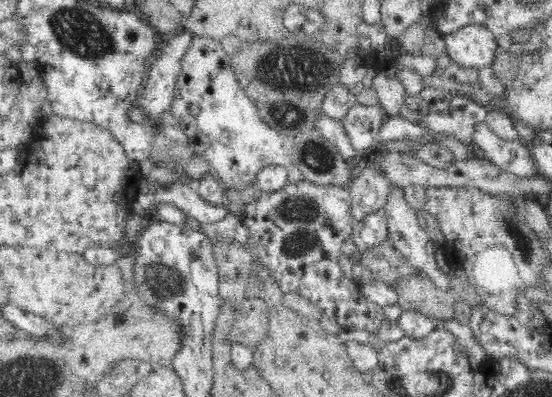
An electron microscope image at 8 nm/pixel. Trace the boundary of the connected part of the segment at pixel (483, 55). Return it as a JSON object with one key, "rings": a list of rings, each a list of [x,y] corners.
{"rings":[[[470,23],[445,36],[450,58],[460,67],[490,67],[497,57],[495,33],[485,23]]]}

